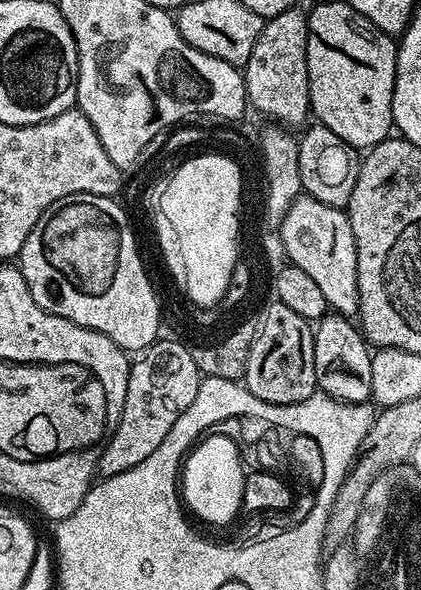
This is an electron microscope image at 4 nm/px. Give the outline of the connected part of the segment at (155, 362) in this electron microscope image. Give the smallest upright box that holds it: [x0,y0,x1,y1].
[97,337,203,478]

